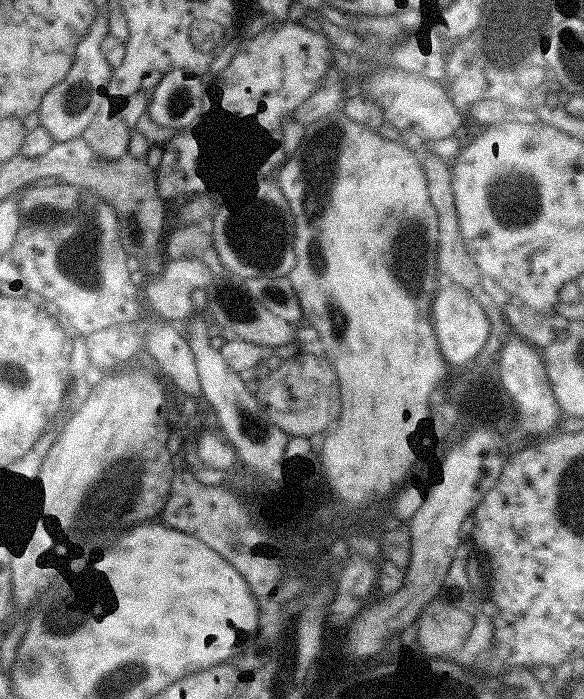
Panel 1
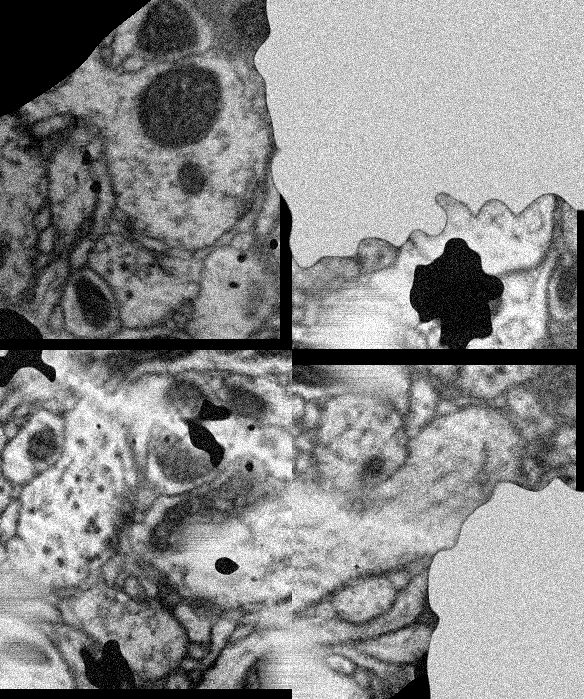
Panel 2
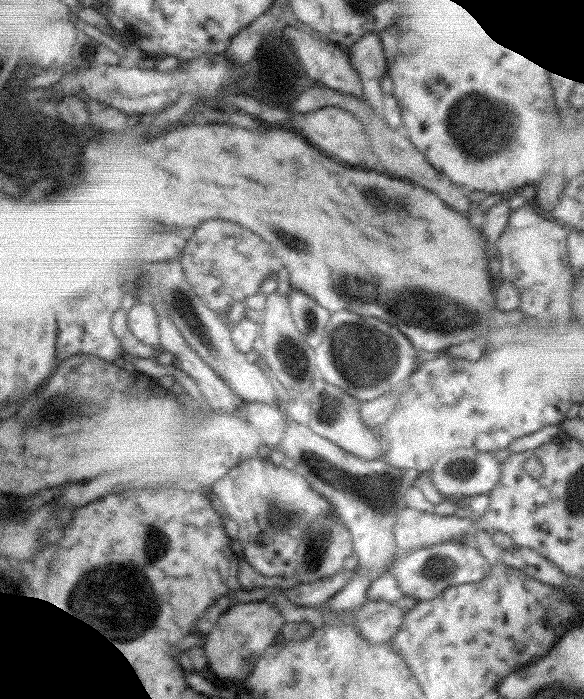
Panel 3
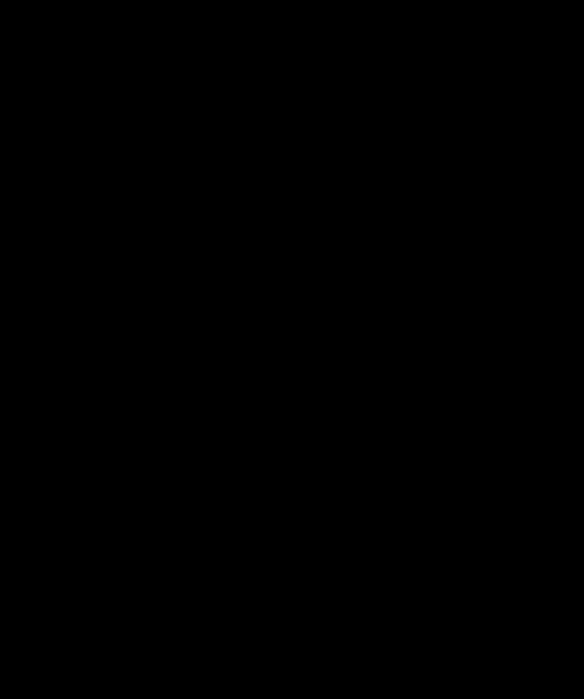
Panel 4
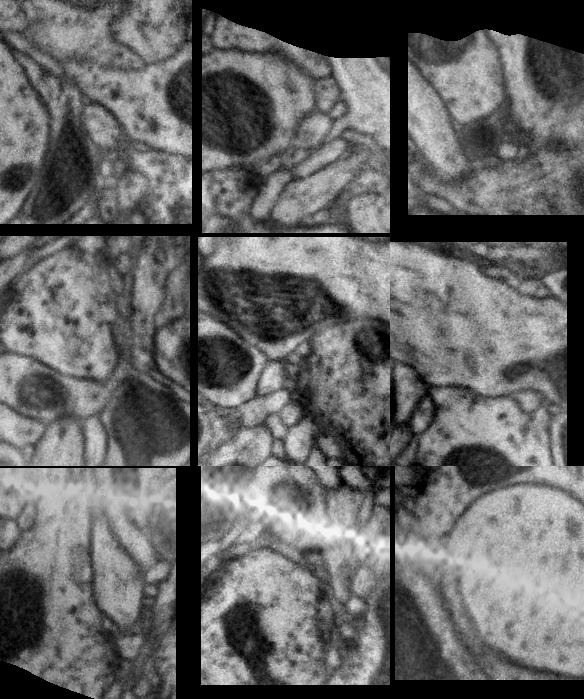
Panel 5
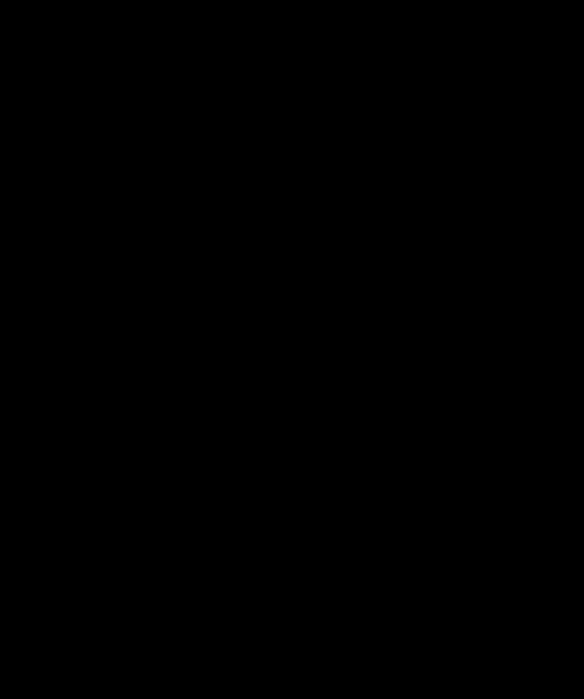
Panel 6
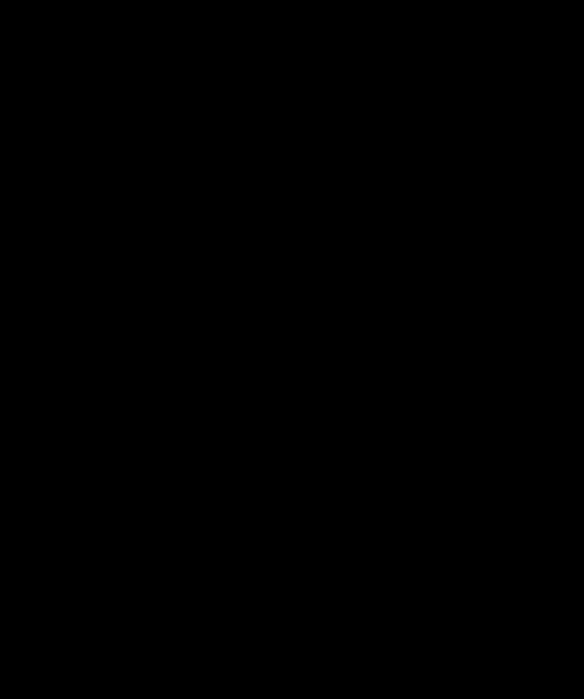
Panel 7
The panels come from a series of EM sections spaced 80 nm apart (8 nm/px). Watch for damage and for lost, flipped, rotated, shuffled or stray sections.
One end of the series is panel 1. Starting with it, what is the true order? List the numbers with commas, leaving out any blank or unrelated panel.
1, 3, 2, 5

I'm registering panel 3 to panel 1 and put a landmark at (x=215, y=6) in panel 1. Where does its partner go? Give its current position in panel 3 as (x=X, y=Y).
(x=565, y=468)

